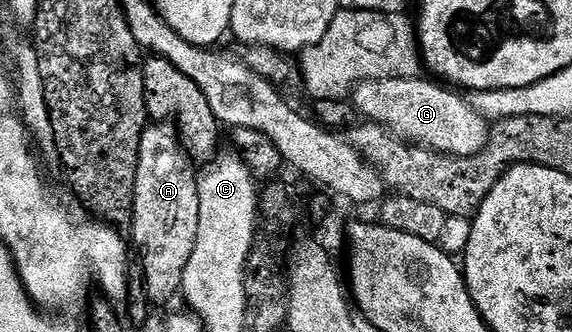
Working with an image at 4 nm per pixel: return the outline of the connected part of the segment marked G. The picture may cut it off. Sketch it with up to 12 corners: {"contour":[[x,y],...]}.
{"contour":[[435,80],[363,81],[350,100],[405,143],[469,157],[490,122]]}

